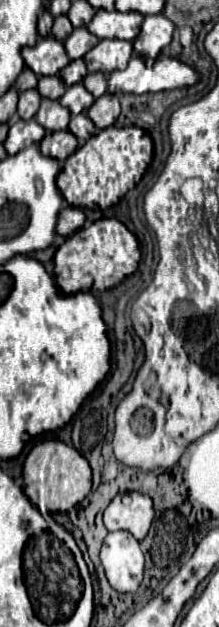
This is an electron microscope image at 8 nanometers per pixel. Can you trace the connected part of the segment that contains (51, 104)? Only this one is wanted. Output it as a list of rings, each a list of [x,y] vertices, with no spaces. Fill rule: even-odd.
[[[43,98],[41,108],[35,116],[35,120],[49,132],[67,130],[69,118],[71,118],[71,112],[65,106],[61,106],[57,100],[49,100],[49,98]]]

